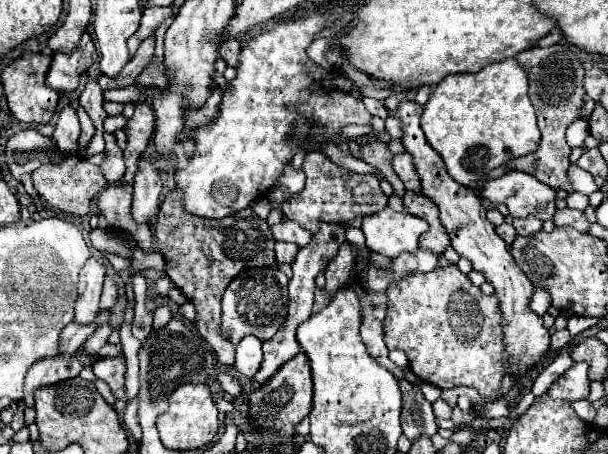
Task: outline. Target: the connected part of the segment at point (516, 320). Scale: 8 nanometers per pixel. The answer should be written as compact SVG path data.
M403 100L397 106L397 116L403 124L403 146L405 150L413 156L413 164L415 170L419 174L421 180L421 190L425 196L429 196L441 210L441 222L451 238L453 248L459 252L459 256L471 260L473 268L483 272L487 276L487 282L491 282L495 286L495 296L501 302L501 312L505 318L505 352L511 360L509 366L509 374L513 374L515 378L527 374L527 370L539 362L545 352L549 350L549 330L543 326L543 318L537 316L533 310L529 310L529 296L533 294L533 284L531 280L523 274L523 270L515 264L507 244L495 234L495 226L485 218L485 206L481 202L481 198L477 196L477 192L473 188L463 188L461 184L457 184L445 170L443 160L439 158L439 154L427 144L425 134L419 126L419 118L421 118L421 106L417 102L411 100Z

